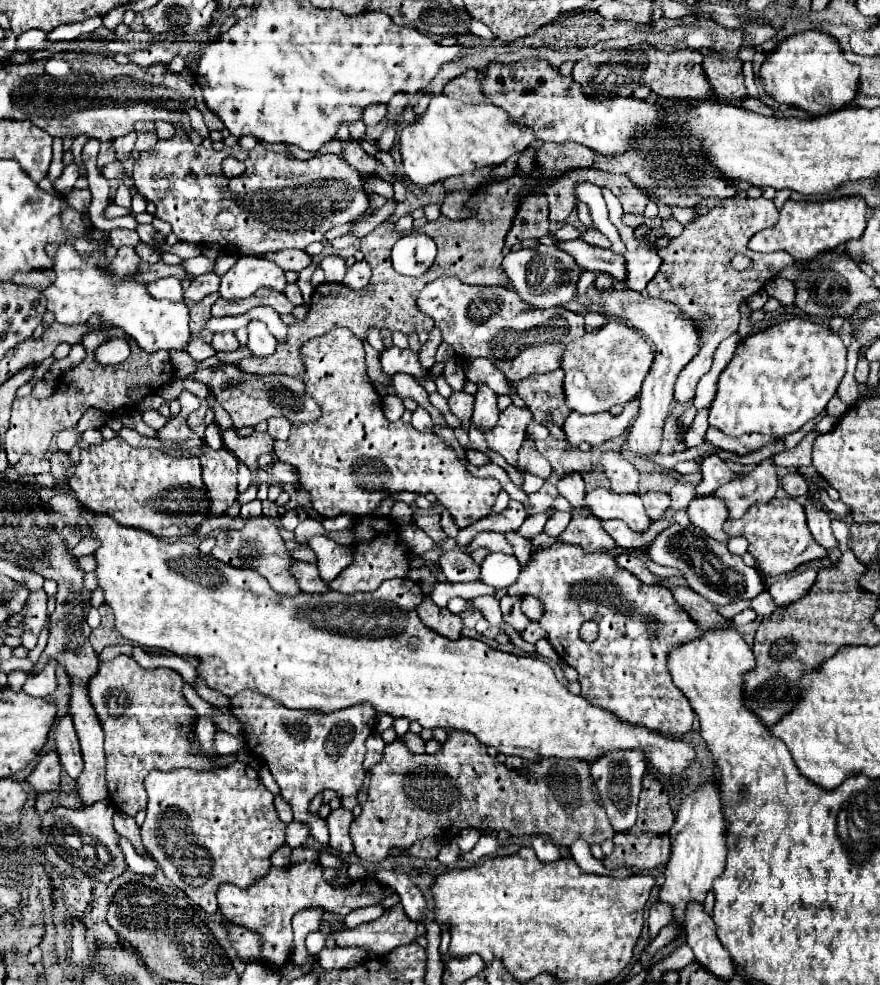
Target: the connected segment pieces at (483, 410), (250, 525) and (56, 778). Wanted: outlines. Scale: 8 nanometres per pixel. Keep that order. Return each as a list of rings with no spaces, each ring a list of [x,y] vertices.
[[[478,384],[478,392],[474,394],[474,416],[472,416],[478,430],[488,430],[496,424],[498,420],[496,400],[498,400],[498,394],[490,386]]]
[[[266,516],[250,518],[242,530],[220,532],[216,536],[216,546],[212,548],[210,554],[216,560],[220,560],[224,564],[230,564],[230,566],[236,566],[236,568],[254,568],[260,576],[264,576],[270,582],[272,590],[278,592],[280,596],[292,598],[292,596],[300,594],[298,580],[294,580],[294,576],[290,572],[290,568],[296,560],[292,558],[290,550],[286,548],[284,538],[280,536],[280,530],[274,524],[270,524],[266,520]]]
[[[38,762],[38,766],[32,770],[32,774],[26,778],[28,786],[36,792],[50,792],[60,784],[60,770],[48,770],[48,762]]]

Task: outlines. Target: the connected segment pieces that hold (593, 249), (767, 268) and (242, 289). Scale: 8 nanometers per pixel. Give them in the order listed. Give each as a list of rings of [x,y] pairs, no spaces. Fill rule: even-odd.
[[[582,238],[576,240],[568,240],[568,242],[558,242],[558,248],[564,248],[566,254],[570,254],[576,264],[584,270],[590,272],[606,272],[616,280],[624,280],[626,276],[626,268],[624,268],[624,258],[614,254],[612,250],[606,248],[598,248],[598,246],[590,246],[586,244]]]
[[[732,196],[722,200],[722,204],[712,208],[708,214],[702,214],[694,222],[686,224],[684,232],[678,238],[672,238],[668,246],[658,250],[658,254],[662,256],[662,268],[648,282],[646,286],[648,296],[676,304],[692,320],[698,320],[698,324],[702,324],[702,348],[698,350],[694,360],[690,360],[686,368],[680,372],[674,392],[676,400],[690,402],[694,398],[698,380],[710,370],[716,346],[726,336],[738,330],[740,304],[748,300],[752,294],[760,292],[770,278],[778,276],[784,268],[794,264],[794,258],[786,256],[786,252],[760,254],[748,248],[748,240],[754,236],[754,232],[774,226],[778,222],[778,216],[780,212],[774,206],[774,202],[766,200],[764,196],[760,198]],[[736,254],[748,256],[754,266],[744,272],[734,270],[730,266],[730,260]]]
[[[240,256],[236,264],[220,278],[218,296],[226,300],[248,298],[262,286],[270,286],[282,292],[286,286],[282,268],[278,268],[274,262],[266,258]]]

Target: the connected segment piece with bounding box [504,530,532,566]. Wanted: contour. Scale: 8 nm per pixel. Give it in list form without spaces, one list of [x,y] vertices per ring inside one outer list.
[[[514,530],[504,532],[504,536],[506,536],[506,540],[512,544],[514,556],[520,560],[520,566],[524,566],[524,564],[528,562],[530,554],[532,554],[532,542],[526,540],[526,538],[522,538],[522,536],[520,536],[518,532],[514,532]]]

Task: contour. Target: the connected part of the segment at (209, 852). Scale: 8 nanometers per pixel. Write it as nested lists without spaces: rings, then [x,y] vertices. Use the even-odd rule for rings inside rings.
[[[234,762],[217,770],[190,770],[180,768],[170,774],[150,772],[144,780],[148,792],[146,820],[140,828],[142,844],[146,852],[158,862],[164,876],[186,892],[204,912],[218,912],[216,890],[220,884],[230,882],[240,888],[254,884],[270,868],[270,856],[274,850],[286,844],[286,824],[280,822],[272,804],[274,796],[260,780],[248,780],[246,765]]]

